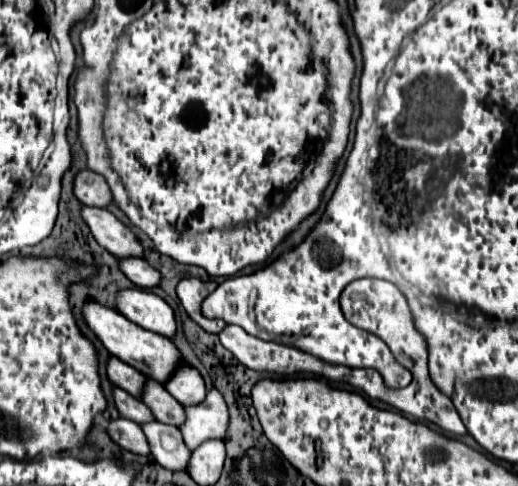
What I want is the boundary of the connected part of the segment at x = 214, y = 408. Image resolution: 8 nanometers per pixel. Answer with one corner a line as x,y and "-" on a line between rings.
211,388
201,406
185,406
185,422
179,426
189,450
209,438
223,438
229,424
229,412
223,396

